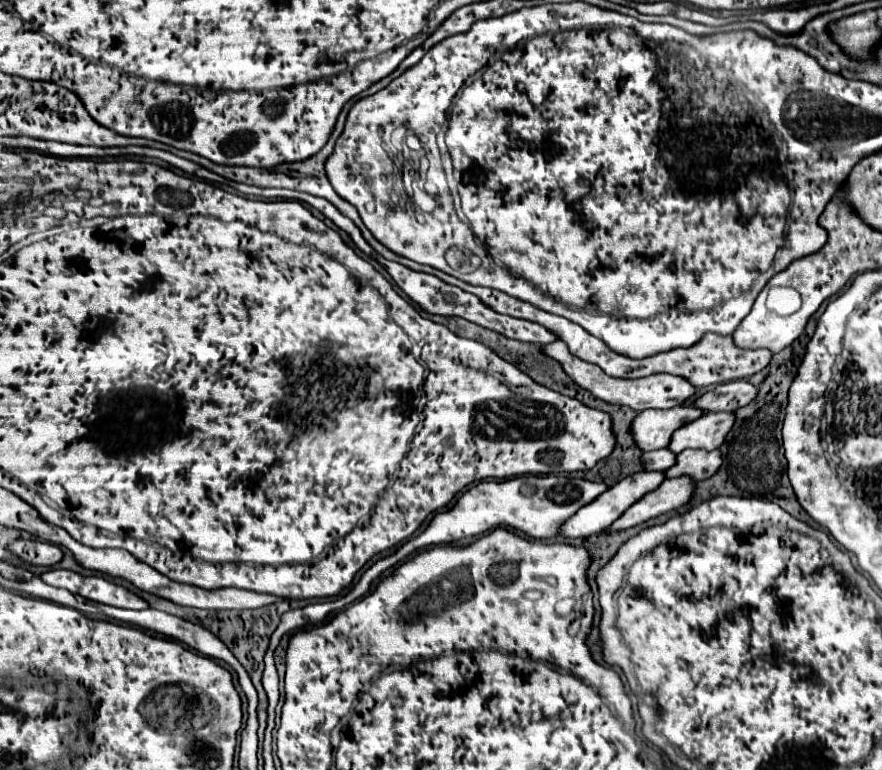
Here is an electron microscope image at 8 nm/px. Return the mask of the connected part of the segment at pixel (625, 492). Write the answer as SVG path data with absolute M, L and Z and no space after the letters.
M639 471L633 473L625 479L621 479L619 483L615 483L613 487L609 487L607 491L603 491L595 501L587 503L585 507L581 507L573 517L569 517L569 521L565 521L559 527L559 537L567 537L567 539L577 539L577 537L589 537L595 533L601 533L605 527L609 527L613 521L617 521L617 517L621 517L625 513L625 509L629 509L635 501L639 501L643 495L647 495L649 491L657 489L663 483L663 473L653 473L653 471Z

